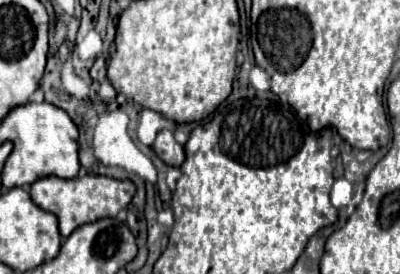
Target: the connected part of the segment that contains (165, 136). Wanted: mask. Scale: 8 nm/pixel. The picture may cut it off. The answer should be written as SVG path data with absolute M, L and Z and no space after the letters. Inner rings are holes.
M162 129L152 145L154 153L166 163L166 165L172 165L172 167L180 167L182 161L184 161L184 147L174 139L172 131L168 129Z

